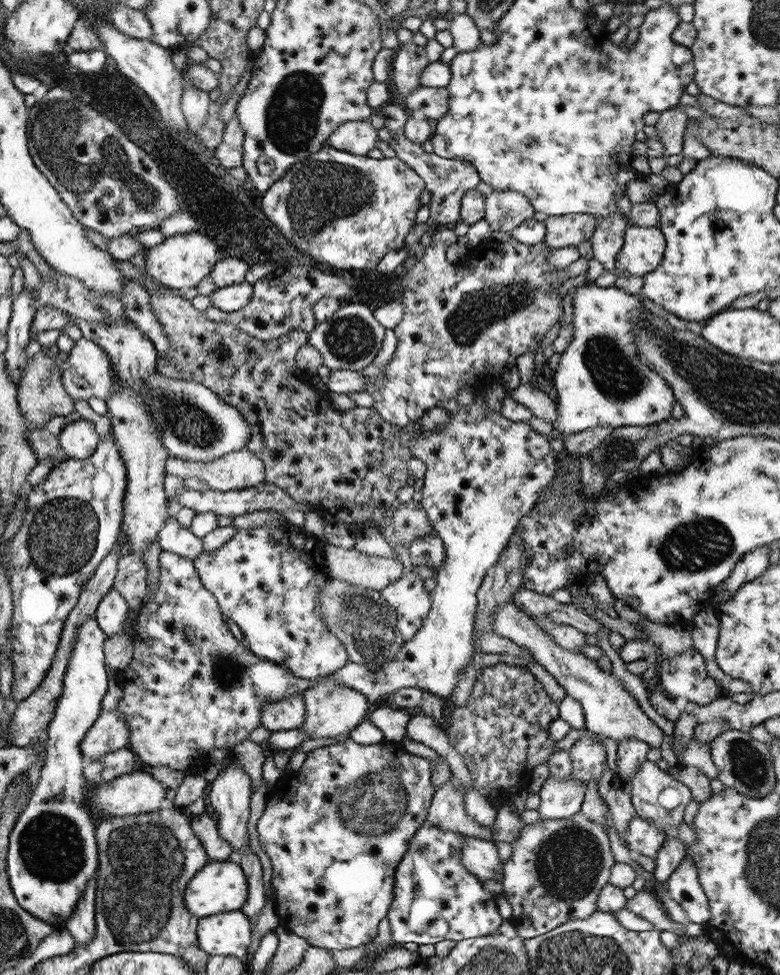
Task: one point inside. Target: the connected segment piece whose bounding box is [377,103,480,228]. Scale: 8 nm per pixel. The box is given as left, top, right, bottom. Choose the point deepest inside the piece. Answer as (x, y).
(447, 180)

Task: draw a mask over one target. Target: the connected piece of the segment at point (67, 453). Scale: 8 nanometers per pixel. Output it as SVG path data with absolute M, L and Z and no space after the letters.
M82 418L67 423L58 434L58 445L65 458L79 460L89 458L97 443L93 423Z

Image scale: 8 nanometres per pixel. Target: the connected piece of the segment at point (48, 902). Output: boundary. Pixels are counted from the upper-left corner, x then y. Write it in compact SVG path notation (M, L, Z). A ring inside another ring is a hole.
M94 614L78 628L73 648L71 649L66 671L62 680L62 694L56 700L53 716L46 728L44 762L39 770L37 784L30 790L29 802L19 814L17 822L8 834L6 852L6 872L8 882L17 904L43 922L52 926L62 926L73 912L79 897L95 873L98 866L97 847L94 837L96 818L87 807L87 785L82 775L81 740L90 724L98 717L101 698L107 690L107 672L105 672L103 643L107 636L97 626Z

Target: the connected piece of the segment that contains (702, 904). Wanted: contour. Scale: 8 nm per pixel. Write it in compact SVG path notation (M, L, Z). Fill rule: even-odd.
M686 843L683 845L685 856L663 884L666 885L669 898L681 906L689 922L703 925L710 919L710 910L707 899L699 887L696 868L687 855L690 847Z

